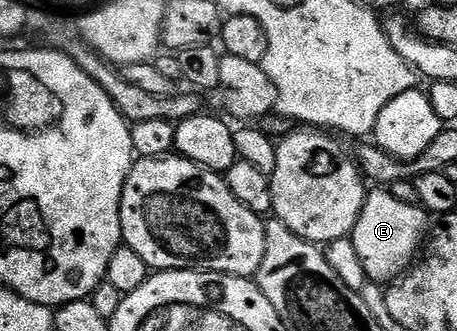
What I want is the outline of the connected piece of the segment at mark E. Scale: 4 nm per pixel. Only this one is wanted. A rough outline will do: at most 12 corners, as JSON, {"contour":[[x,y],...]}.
{"contour":[[388,189],[366,197],[351,237],[368,281],[413,265],[427,234],[421,206]]}

